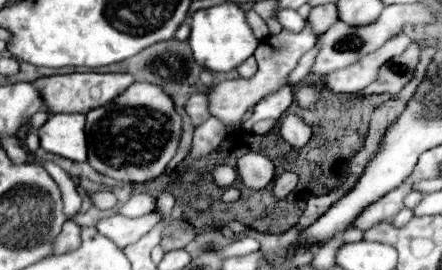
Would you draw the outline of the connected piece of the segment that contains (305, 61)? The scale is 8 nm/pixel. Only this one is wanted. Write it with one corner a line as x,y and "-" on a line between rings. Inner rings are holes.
316,44
313,49
301,57
297,67
289,75
288,80
291,85
300,83
306,77
306,75
310,73
311,66
315,61
315,56
317,55
318,51
319,44

